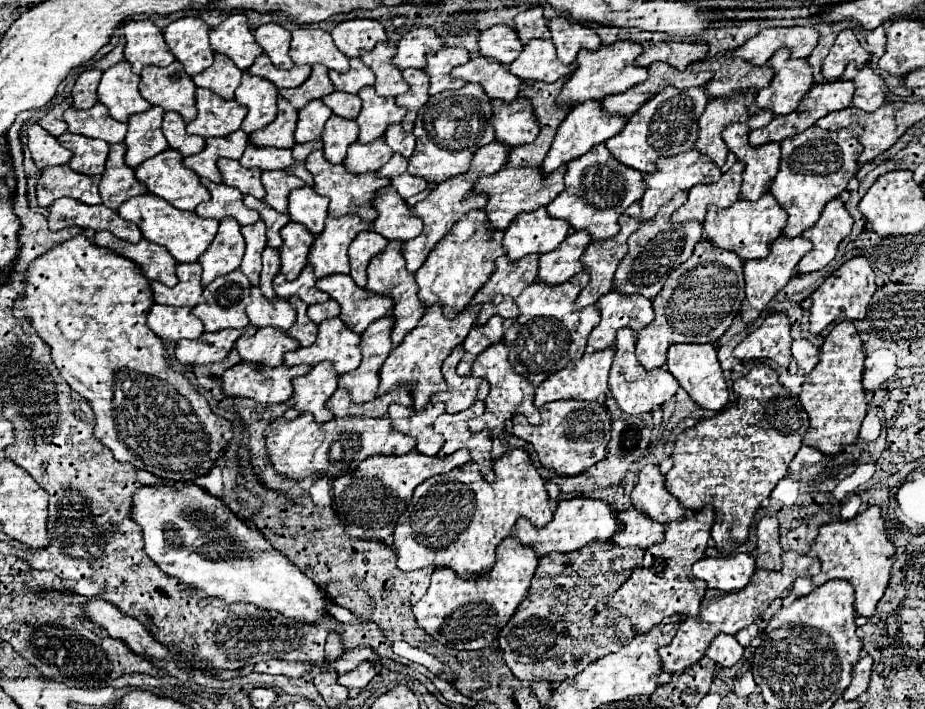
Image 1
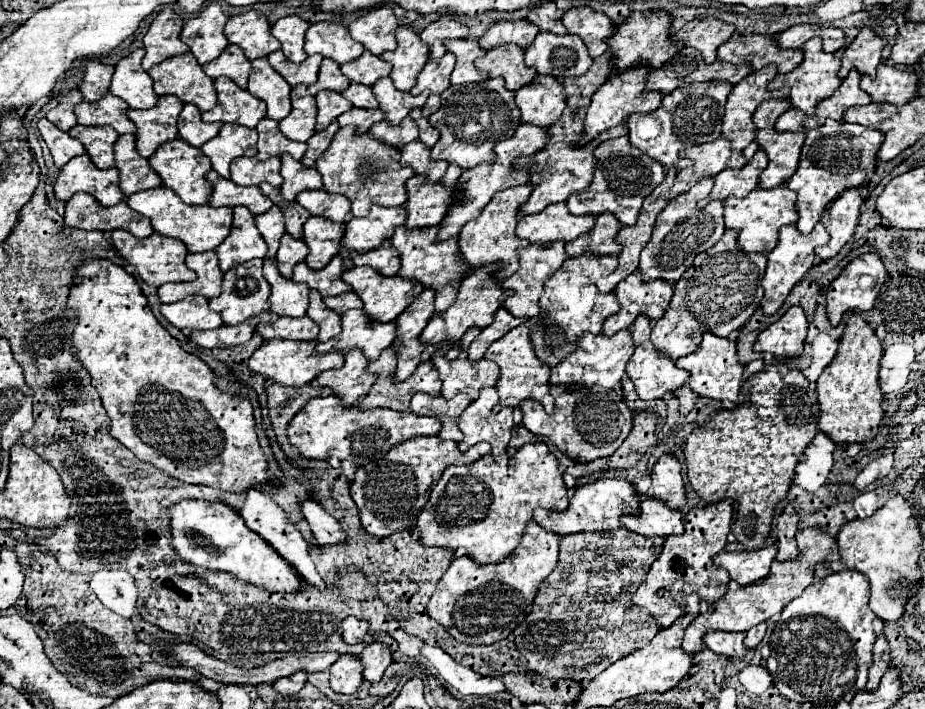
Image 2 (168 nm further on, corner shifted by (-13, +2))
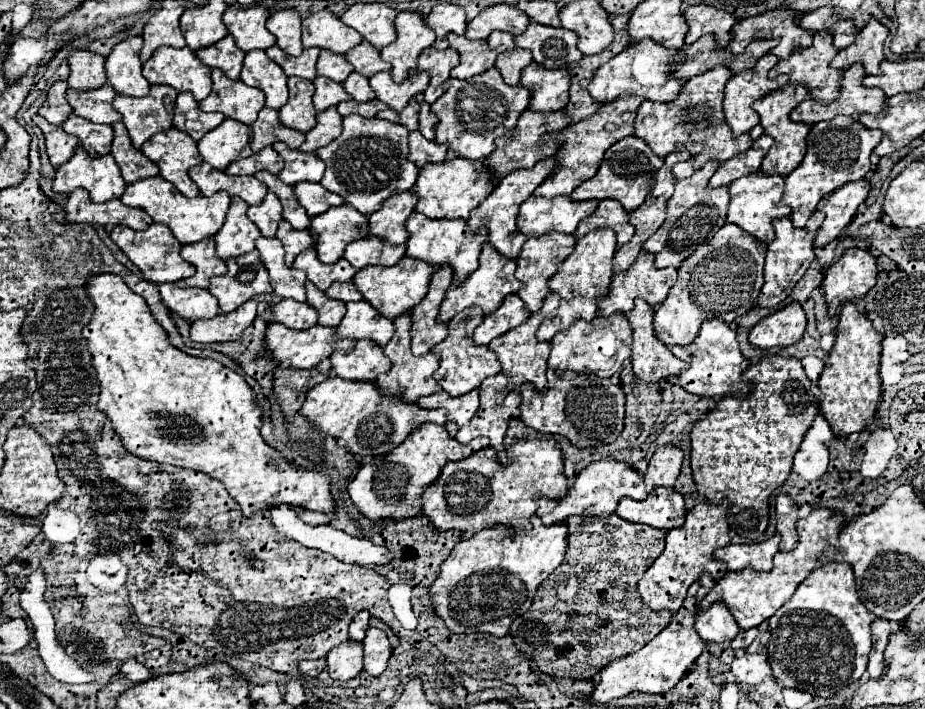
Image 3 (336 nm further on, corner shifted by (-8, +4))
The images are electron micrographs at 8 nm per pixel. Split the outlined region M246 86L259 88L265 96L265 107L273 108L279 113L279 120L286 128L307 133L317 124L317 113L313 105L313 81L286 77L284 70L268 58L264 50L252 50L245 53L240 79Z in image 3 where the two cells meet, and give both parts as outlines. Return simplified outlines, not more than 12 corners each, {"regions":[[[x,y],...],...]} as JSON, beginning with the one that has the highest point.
{"regions":[[[264,50],[245,53],[240,79],[265,107],[289,99],[288,77]],[[288,77],[289,99],[278,110],[286,128],[317,124],[313,81]]]}

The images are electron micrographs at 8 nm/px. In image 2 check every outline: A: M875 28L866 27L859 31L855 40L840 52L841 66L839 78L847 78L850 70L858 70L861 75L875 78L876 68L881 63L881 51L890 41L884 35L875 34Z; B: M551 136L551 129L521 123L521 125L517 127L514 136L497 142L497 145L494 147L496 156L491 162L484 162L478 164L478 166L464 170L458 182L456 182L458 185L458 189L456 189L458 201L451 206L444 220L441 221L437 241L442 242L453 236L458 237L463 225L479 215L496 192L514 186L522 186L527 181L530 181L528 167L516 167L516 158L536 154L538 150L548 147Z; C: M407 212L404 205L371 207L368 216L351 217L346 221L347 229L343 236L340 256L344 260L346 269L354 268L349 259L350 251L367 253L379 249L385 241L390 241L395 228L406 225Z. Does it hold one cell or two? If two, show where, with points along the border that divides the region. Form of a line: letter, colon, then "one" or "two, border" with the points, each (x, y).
A: one
B: one
C: one

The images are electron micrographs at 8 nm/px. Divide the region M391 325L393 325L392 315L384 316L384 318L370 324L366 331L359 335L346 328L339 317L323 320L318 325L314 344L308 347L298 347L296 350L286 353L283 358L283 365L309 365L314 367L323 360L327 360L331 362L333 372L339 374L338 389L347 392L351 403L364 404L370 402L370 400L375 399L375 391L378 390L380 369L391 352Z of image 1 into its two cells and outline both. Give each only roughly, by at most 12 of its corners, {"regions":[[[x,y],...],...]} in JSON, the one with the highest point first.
{"regions":[[[392,315],[370,324],[359,340],[358,368],[339,375],[351,403],[375,399],[391,352]],[[339,317],[318,325],[314,344],[286,353],[283,365],[331,362],[346,374],[362,361],[361,335]]]}

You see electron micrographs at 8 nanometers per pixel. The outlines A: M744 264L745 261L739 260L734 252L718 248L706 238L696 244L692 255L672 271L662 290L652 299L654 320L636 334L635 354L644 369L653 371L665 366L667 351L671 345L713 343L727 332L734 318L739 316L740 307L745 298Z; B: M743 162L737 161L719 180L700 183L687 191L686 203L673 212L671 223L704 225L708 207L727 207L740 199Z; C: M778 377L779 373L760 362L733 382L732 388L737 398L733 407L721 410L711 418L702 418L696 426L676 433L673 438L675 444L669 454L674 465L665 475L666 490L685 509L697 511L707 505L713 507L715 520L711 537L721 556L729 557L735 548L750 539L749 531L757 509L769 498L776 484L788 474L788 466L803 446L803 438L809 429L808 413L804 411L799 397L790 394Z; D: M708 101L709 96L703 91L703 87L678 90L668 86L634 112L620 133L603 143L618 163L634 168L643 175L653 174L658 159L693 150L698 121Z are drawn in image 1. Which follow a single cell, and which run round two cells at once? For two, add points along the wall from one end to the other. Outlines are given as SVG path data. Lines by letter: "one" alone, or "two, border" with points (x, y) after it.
A: one
B: one
C: one
D: one

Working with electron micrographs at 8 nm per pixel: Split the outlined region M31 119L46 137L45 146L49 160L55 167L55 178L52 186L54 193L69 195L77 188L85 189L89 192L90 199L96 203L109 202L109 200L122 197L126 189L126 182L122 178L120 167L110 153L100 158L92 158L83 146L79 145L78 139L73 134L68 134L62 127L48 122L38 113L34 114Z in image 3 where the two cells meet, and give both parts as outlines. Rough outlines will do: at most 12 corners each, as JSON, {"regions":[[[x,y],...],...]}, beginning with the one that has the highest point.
{"regions":[[[38,113],[31,119],[46,137],[45,146],[57,169],[72,158],[78,139]],[[83,146],[55,169],[52,190],[88,191],[93,202],[126,189],[110,153],[92,158]]]}

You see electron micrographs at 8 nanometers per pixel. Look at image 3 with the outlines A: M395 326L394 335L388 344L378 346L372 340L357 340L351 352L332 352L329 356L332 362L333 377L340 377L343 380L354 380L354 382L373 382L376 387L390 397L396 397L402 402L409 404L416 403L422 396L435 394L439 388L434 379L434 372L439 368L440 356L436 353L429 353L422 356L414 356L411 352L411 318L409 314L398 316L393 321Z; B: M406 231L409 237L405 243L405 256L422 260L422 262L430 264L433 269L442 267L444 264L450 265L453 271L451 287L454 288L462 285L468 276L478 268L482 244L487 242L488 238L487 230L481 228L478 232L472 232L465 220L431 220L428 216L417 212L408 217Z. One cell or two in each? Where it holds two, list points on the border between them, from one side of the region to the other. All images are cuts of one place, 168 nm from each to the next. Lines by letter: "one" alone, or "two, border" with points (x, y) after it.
A: two, border (383, 347), (383, 354), (389, 360), (390, 366), (374, 380), (375, 382)
B: one

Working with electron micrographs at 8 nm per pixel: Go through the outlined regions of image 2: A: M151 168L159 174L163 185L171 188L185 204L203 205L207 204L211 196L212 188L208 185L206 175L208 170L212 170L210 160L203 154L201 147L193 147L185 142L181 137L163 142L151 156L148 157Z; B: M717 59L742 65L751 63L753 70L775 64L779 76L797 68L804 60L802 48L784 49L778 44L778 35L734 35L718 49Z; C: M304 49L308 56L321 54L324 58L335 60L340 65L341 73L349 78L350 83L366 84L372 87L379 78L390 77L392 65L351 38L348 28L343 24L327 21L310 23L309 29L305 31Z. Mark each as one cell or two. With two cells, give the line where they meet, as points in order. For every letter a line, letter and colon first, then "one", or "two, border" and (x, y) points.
A: one
B: one
C: two, border (366, 49), (356, 58), (340, 65)

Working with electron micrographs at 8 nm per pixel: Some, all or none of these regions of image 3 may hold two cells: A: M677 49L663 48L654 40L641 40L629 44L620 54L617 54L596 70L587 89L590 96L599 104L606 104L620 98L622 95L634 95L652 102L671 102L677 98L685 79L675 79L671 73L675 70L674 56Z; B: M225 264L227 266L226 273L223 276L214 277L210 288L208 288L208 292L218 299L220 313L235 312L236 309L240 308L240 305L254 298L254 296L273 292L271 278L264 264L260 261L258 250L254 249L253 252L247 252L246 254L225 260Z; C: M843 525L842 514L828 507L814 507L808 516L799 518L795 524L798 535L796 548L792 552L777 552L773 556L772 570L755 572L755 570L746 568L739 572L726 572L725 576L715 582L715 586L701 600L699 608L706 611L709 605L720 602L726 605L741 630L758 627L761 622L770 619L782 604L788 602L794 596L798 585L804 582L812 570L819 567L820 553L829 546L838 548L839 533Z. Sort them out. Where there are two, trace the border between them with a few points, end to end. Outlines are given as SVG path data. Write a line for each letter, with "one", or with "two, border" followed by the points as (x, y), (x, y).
A: one
B: one
C: one

